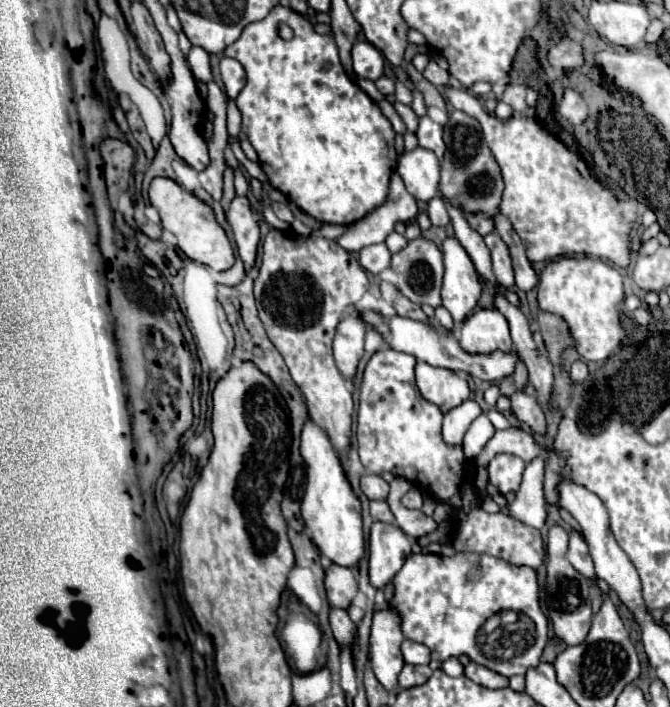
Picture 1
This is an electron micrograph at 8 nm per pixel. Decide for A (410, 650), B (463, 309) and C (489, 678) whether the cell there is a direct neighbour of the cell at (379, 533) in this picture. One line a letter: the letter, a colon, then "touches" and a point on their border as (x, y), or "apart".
A: apart
B: apart
C: apart

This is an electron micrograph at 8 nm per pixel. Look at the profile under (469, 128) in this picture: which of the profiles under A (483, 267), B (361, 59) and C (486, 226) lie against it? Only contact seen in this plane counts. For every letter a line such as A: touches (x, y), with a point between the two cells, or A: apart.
A: touches (454, 204)
B: apart
C: touches (481, 213)

